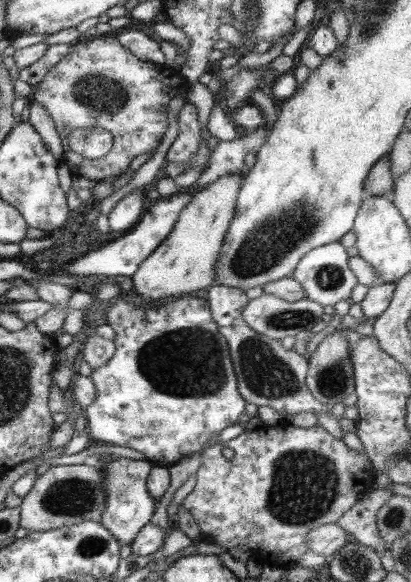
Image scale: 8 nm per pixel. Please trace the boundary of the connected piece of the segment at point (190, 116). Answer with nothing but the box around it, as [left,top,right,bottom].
[165,101,202,162]

